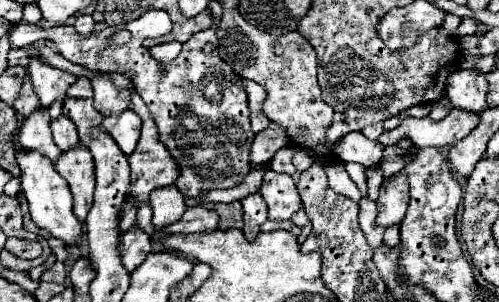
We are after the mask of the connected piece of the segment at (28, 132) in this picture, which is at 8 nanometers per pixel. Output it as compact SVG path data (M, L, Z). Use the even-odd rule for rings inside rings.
M37 107L19 127L19 143L25 151L41 151L51 161L61 155L61 149L53 143L51 129L49 129L49 113L45 107Z

